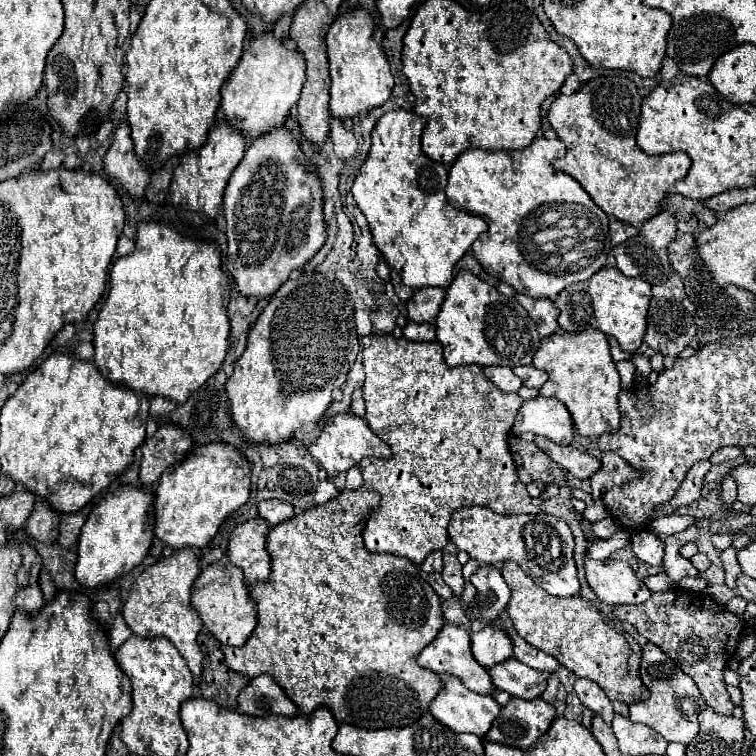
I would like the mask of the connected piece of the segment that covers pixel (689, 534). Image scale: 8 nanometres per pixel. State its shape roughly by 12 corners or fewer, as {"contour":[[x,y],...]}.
{"contour":[[697,526],[663,538],[665,572],[675,582],[699,576],[679,548],[697,536]]}

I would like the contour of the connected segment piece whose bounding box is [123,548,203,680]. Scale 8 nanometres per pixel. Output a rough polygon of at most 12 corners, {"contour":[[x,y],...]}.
{"contour":[[181,548],[131,584],[123,618],[165,636],[199,680],[201,618],[191,608],[199,556]]}

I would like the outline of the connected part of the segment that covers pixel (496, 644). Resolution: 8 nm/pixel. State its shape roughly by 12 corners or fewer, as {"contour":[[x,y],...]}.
{"contour":[[499,626],[471,634],[477,664],[491,668],[511,658]]}

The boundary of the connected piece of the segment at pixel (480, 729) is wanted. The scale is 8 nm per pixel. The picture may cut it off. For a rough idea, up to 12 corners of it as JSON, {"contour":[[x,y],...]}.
{"contour":[[449,676],[433,718],[483,738],[501,706]]}

